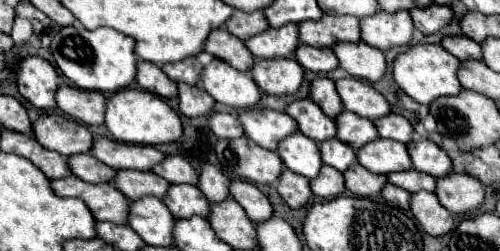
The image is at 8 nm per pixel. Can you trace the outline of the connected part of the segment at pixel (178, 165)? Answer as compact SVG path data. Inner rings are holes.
M167 155L153 171L173 185L179 185L179 183L197 185L199 183L197 171L189 165L187 159L179 157L179 155Z

